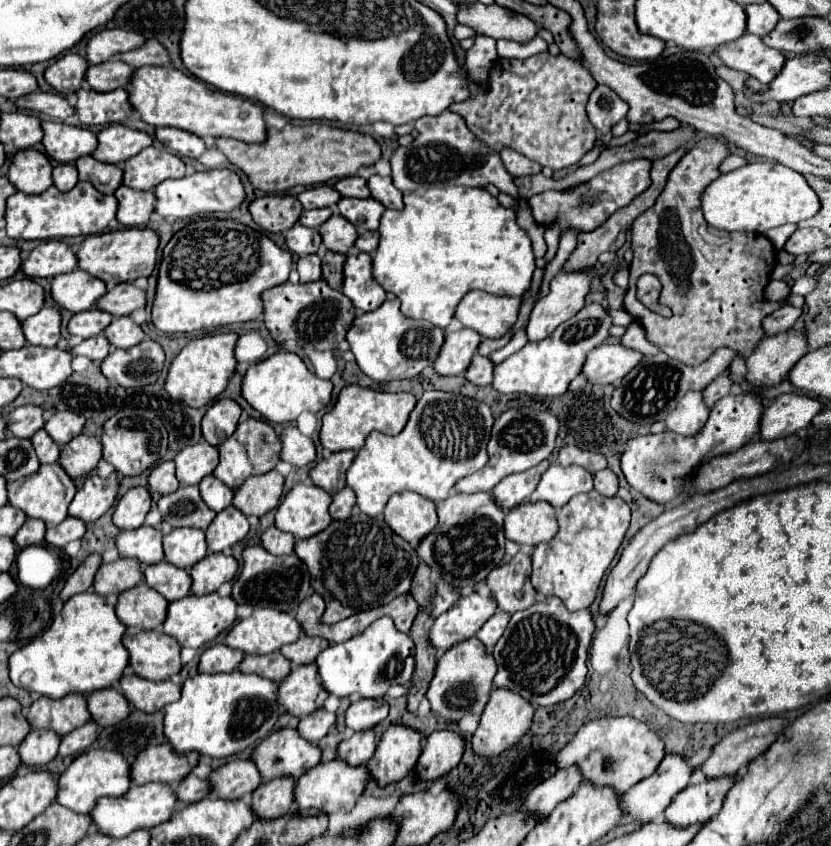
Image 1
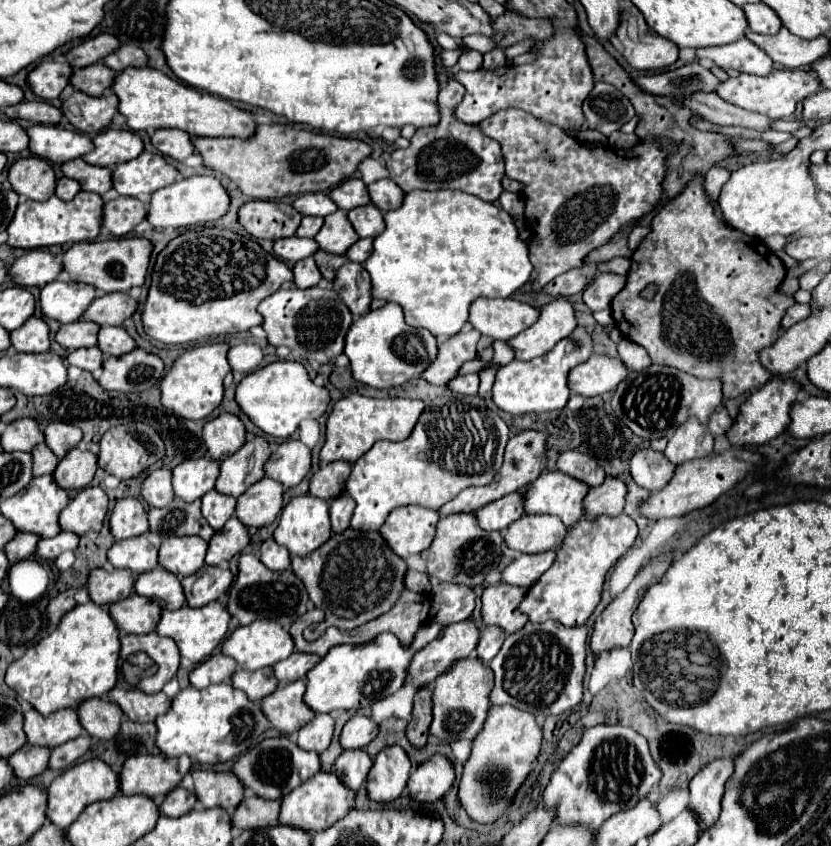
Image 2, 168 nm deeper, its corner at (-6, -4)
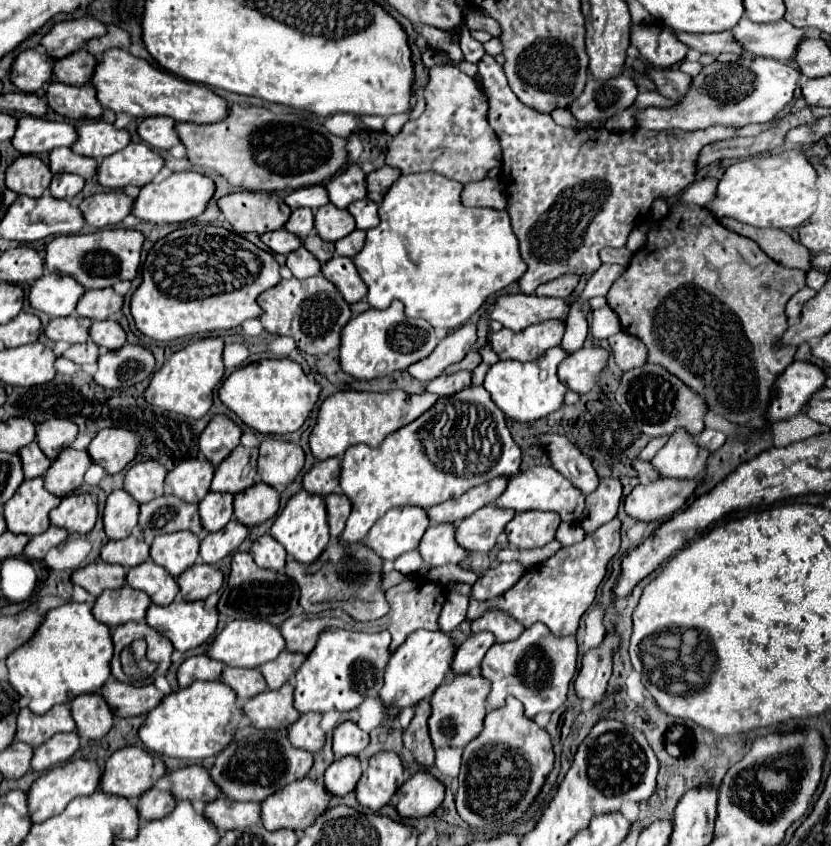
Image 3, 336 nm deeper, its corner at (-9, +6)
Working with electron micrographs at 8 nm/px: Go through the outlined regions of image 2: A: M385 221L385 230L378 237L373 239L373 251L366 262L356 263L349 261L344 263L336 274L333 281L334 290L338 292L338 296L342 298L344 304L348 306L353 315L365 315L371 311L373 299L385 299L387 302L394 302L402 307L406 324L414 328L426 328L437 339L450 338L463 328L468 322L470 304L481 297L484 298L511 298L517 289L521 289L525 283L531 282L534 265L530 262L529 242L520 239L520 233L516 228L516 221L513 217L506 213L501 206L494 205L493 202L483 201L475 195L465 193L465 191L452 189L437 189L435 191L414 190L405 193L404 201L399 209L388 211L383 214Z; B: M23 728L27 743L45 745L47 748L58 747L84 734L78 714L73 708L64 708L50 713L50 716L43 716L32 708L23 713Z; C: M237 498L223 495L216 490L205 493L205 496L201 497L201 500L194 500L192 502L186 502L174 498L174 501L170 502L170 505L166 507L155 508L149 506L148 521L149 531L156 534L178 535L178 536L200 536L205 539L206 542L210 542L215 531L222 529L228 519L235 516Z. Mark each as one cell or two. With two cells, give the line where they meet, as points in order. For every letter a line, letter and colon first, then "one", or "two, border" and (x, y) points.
A: two, border (363, 264), (370, 279), (370, 293), (373, 298)
B: one
C: two, border (201, 500), (202, 518), (215, 530)

